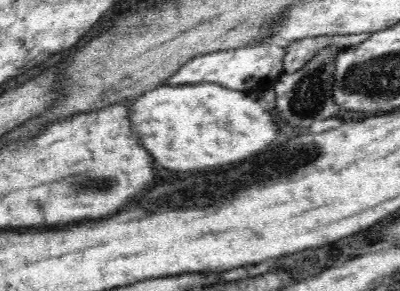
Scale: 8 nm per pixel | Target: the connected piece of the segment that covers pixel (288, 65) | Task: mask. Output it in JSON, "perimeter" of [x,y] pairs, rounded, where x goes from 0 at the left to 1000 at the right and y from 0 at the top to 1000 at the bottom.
{"perimeter":[[[790,124],[755,131],[728,144],[713,172],[708,230],[710,251],[730,254],[743,241],[750,241],[765,213],[783,203],[793,189],[793,179],[813,168],[815,155],[830,151],[840,162],[858,168],[855,158],[885,158],[885,151],[900,151],[905,144],[905,124],[895,131],[880,131],[880,124]]]}

